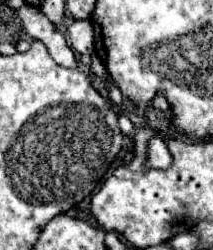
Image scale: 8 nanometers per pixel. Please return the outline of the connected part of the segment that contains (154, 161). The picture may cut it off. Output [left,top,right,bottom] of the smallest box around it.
[147,138,171,168]

